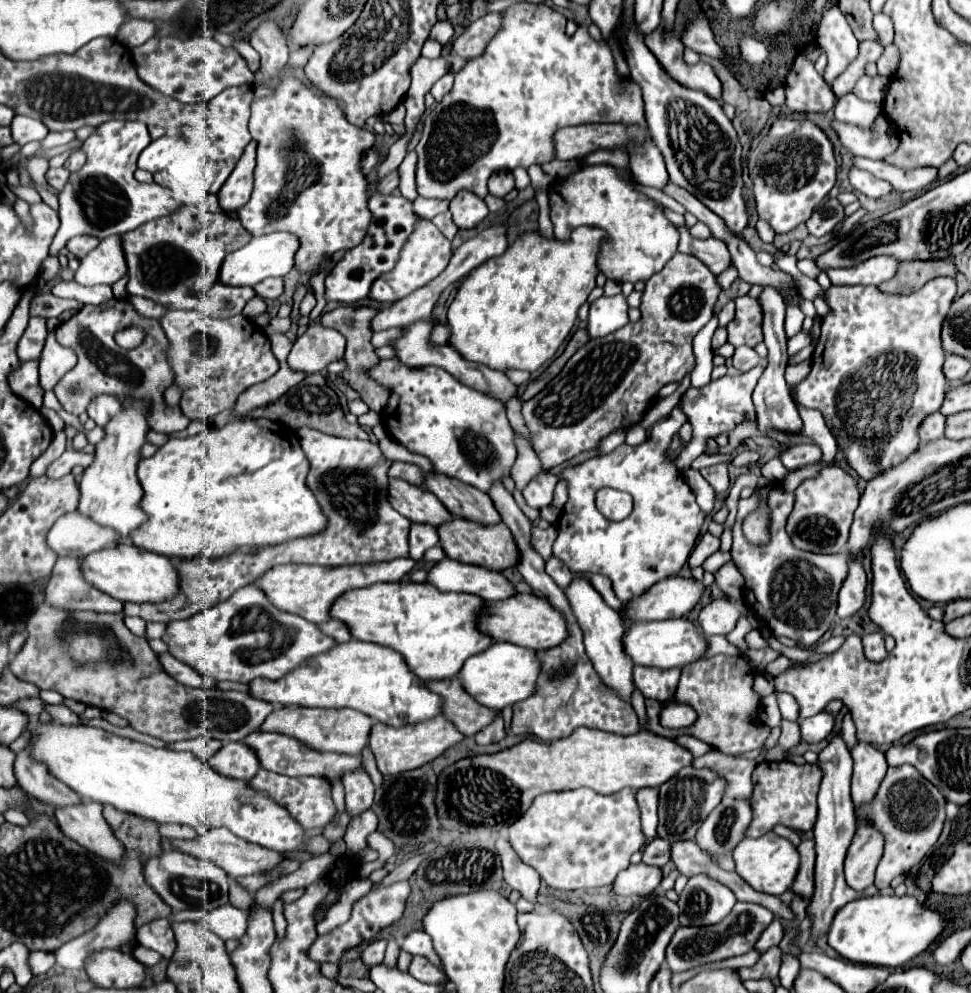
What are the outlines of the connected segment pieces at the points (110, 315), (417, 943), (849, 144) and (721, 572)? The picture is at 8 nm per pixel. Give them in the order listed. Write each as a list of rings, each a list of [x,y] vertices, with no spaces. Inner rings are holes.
[[[109,300],[101,306],[83,306],[77,314],[73,314],[67,322],[63,322],[57,332],[57,342],[61,346],[73,348],[79,356],[79,362],[73,370],[69,370],[55,386],[55,396],[61,402],[61,406],[71,414],[81,414],[87,410],[89,400],[111,394],[115,398],[133,398],[133,400],[145,400],[147,402],[147,422],[151,430],[171,434],[177,430],[185,430],[189,426],[189,418],[181,412],[179,406],[169,406],[163,400],[163,392],[173,384],[173,368],[167,360],[167,348],[169,340],[165,332],[161,330],[157,320],[141,318],[135,308],[127,300]],[[131,324],[141,324],[145,328],[147,338],[145,342],[135,350],[123,350],[115,344],[113,336],[117,330],[127,328]],[[81,384],[83,392],[81,396],[73,396],[69,392],[69,386]]]
[[[411,932],[405,938],[405,942],[403,942],[401,948],[407,950],[407,952],[417,952],[417,954],[425,956],[431,964],[435,964],[437,968],[441,968],[441,972],[445,972],[441,960],[437,960],[437,954],[433,952],[433,944],[431,944],[431,940],[429,940],[429,936],[425,932]]]
[[[831,120],[833,130],[837,132],[841,144],[859,156],[867,156],[867,158],[885,158],[889,154],[893,154],[899,146],[899,138],[893,134],[889,136],[887,132],[875,136],[875,122],[861,130],[853,124],[839,124],[839,120]]]
[[[733,562],[724,564],[718,571],[714,573],[717,586],[725,592],[725,596],[729,596],[731,600],[739,599],[743,595],[745,588],[744,578],[736,569]]]

